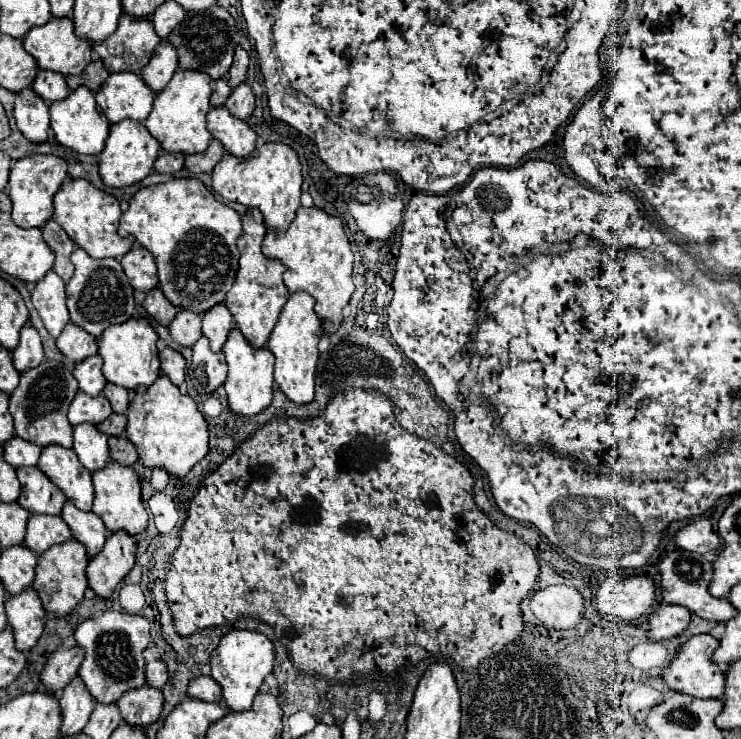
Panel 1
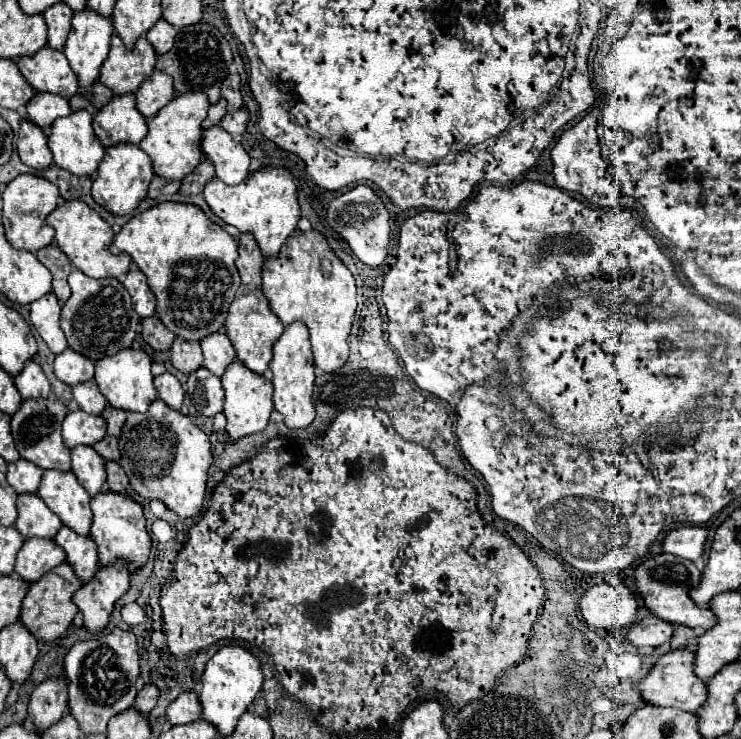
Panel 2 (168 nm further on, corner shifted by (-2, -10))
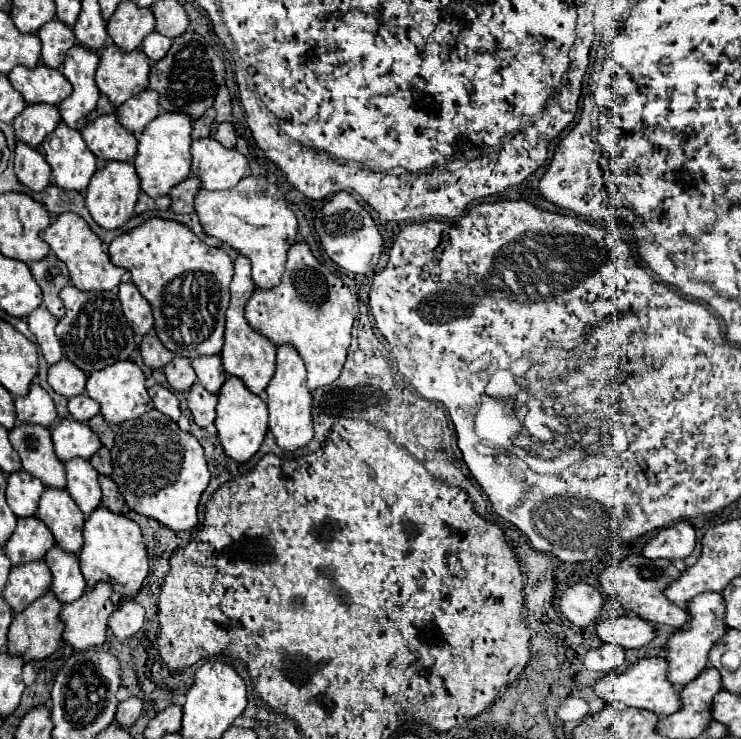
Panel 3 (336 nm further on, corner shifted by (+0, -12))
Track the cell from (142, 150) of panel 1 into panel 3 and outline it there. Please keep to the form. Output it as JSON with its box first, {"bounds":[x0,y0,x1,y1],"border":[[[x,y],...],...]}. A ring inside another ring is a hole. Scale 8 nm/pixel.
{"bounds":[86,162,140,230],"border":[[[108,162],[102,170],[96,170],[86,188],[86,208],[94,222],[104,230],[114,230],[124,226],[134,216],[134,204],[140,194],[140,180],[134,172],[132,162]]]}

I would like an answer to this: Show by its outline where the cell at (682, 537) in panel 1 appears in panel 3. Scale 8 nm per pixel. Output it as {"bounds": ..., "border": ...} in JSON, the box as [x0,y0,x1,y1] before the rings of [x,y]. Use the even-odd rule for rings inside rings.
{"bounds":[642,522,696,560],"border":[[[676,522],[668,528],[658,530],[642,548],[642,556],[646,558],[666,558],[666,560],[676,560],[676,558],[686,558],[692,554],[696,546],[696,536],[694,528],[690,522]]]}

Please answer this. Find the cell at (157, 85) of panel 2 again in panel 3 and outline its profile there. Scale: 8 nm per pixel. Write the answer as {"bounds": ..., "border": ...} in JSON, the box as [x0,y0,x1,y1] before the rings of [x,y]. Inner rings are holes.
{"bounds":[118,90,160,136],"border":[[[144,90],[132,96],[118,108],[120,124],[134,136],[138,136],[142,128],[146,128],[146,124],[150,124],[158,114],[160,114],[160,106],[156,100],[156,92],[152,90]]]}

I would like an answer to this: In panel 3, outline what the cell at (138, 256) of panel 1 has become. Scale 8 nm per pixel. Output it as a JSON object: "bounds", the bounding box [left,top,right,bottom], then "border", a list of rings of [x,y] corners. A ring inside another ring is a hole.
{"bounds":[118,282,154,336],"border":[[[132,282],[120,284],[118,298],[122,302],[122,312],[124,312],[126,320],[130,322],[134,334],[146,336],[154,326],[150,304],[140,296],[140,292],[136,290],[136,286]]]}

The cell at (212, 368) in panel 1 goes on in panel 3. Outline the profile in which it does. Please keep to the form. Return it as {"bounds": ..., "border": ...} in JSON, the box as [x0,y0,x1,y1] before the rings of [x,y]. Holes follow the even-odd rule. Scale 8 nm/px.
{"bounds":[188,384,218,428],"border":[[[194,384],[188,390],[188,410],[192,412],[192,418],[200,428],[208,428],[210,424],[214,424],[216,400],[218,396],[212,396],[204,388],[200,388],[200,384]]]}

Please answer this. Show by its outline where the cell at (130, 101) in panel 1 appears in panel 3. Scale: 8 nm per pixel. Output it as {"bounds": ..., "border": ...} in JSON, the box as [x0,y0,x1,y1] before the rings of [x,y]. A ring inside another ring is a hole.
{"bounds":[82,114,136,162],"border":[[[106,114],[94,122],[88,122],[82,130],[82,138],[98,160],[130,162],[136,156],[136,138],[132,132],[120,126],[114,114]]]}

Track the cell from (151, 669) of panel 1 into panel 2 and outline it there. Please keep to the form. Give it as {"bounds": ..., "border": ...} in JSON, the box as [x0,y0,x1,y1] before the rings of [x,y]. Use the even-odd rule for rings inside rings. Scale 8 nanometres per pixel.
{"bounds":[134,684,160,714],"border":[[[148,684],[148,686],[144,686],[144,688],[138,692],[138,698],[136,698],[134,706],[140,708],[144,714],[148,714],[148,712],[156,706],[158,698],[160,698],[160,690],[158,690],[156,686]]]}

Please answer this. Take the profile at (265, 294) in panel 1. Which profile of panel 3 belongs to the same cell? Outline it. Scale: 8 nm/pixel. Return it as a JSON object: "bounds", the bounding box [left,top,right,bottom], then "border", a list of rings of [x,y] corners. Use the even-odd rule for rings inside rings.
{"bounds":[222,256,276,394],"border":[[[242,256],[236,258],[234,262],[234,278],[230,284],[230,306],[226,312],[226,342],[224,342],[224,350],[222,350],[222,366],[226,370],[226,374],[240,378],[246,388],[254,394],[262,394],[268,386],[268,382],[274,376],[274,360],[276,360],[276,348],[272,344],[268,344],[268,340],[264,340],[264,336],[256,336],[252,332],[252,328],[248,328],[248,322],[244,320],[244,308],[246,302],[250,300],[252,292],[254,292],[254,284],[252,284],[252,276],[250,276],[250,264],[248,260],[244,260]]]}

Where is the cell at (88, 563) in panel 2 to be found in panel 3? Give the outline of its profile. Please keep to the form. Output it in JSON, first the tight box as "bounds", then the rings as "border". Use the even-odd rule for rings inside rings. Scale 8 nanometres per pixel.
{"bounds":[46,548,86,604],"border":[[[52,548],[46,556],[46,564],[52,572],[50,592],[62,604],[74,602],[84,594],[86,586],[84,586],[84,576],[80,572],[78,556],[68,556],[66,552],[60,552],[60,548]]]}

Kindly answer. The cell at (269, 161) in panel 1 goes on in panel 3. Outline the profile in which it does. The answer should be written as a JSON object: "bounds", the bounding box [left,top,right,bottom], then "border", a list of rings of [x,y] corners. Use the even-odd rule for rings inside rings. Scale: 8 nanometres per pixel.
{"bounds":[194,176,296,290],"border":[[[246,176],[228,190],[200,190],[194,198],[198,220],[206,234],[246,256],[252,264],[256,288],[270,290],[280,284],[286,252],[296,242],[296,216],[286,206],[284,194],[262,176]]]}

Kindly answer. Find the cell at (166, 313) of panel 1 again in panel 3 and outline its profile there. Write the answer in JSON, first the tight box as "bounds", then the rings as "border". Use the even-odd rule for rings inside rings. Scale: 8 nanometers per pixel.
{"bounds":[140,332,174,368],"border":[[[154,332],[150,336],[144,336],[142,346],[140,346],[140,354],[142,354],[142,360],[144,360],[144,364],[148,368],[164,368],[174,358],[172,352],[168,352],[160,344],[160,340],[158,340],[158,336]]]}

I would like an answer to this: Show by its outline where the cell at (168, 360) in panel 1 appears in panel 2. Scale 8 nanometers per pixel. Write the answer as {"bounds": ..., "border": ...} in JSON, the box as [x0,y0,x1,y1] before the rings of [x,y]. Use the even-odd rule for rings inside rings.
{"bounds":[154,372,184,410],"border":[[[164,372],[164,374],[156,376],[154,378],[154,386],[158,390],[158,398],[162,398],[164,402],[168,402],[170,408],[180,410],[180,404],[184,400],[184,388],[182,388],[180,380],[174,374]]]}

